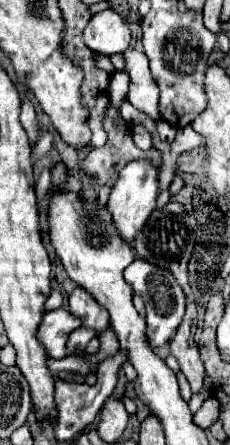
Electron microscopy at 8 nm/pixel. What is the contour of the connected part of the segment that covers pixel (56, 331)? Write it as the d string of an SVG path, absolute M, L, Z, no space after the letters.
M66 308L50 310L44 314L44 320L40 324L40 342L46 346L48 354L52 358L66 358L66 342L68 336L80 328L82 322L78 316L68 312Z

